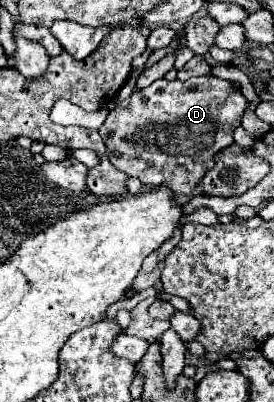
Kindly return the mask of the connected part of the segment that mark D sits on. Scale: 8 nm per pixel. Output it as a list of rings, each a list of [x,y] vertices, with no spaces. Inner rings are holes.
[[[215,75],[191,77],[187,81],[157,79],[145,89],[135,87],[129,99],[117,103],[117,107],[109,111],[105,123],[99,127],[99,135],[109,147],[109,157],[117,169],[137,177],[145,187],[167,185],[175,195],[189,195],[199,179],[213,169],[215,153],[233,143],[233,131],[241,125],[247,105],[249,103],[241,89]]]

